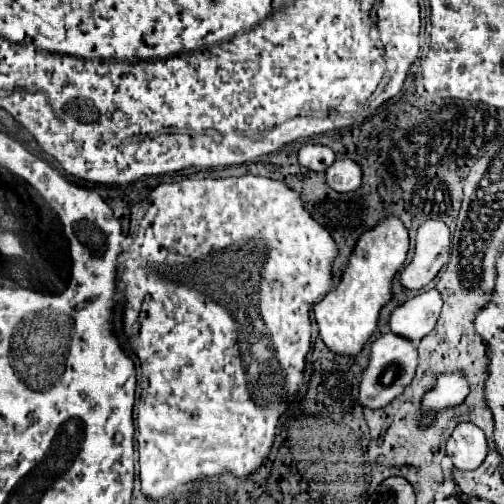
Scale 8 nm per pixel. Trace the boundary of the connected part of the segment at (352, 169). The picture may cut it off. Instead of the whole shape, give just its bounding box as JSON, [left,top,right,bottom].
[326,159,362,193]

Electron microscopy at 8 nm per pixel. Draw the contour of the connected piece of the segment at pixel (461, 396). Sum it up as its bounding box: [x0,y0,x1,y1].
[422,373,468,409]

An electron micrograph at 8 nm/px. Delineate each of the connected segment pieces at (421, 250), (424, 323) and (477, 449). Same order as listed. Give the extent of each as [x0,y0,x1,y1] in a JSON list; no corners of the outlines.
[[400,219,450,289],[390,289,444,341],[446,421,488,471]]

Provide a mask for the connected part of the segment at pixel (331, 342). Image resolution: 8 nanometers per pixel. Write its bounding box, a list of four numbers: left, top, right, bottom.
[314,217,408,357]

